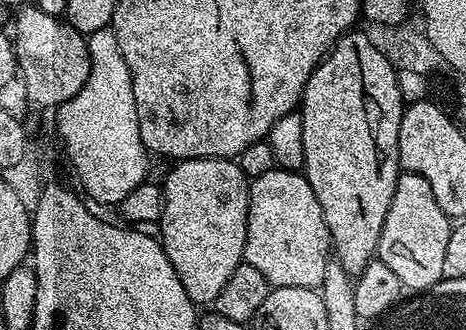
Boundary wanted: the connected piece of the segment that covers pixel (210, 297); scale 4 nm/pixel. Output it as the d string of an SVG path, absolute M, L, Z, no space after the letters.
M187 158L175 161L171 166L174 167L166 182L161 183L164 208L160 219L160 241L172 268L176 268L176 276L180 276L180 284L184 284L184 292L188 292L195 307L209 307L216 296L220 296L224 284L228 284L232 272L244 262L250 182L237 161L229 158Z

